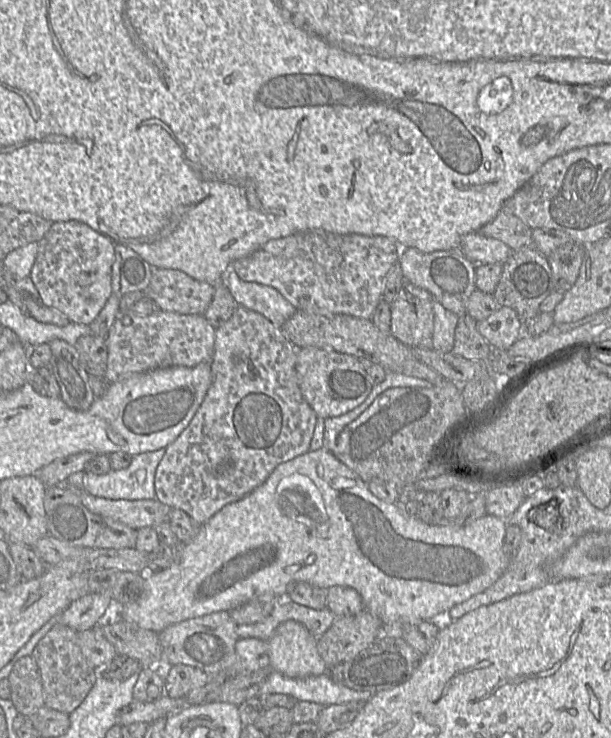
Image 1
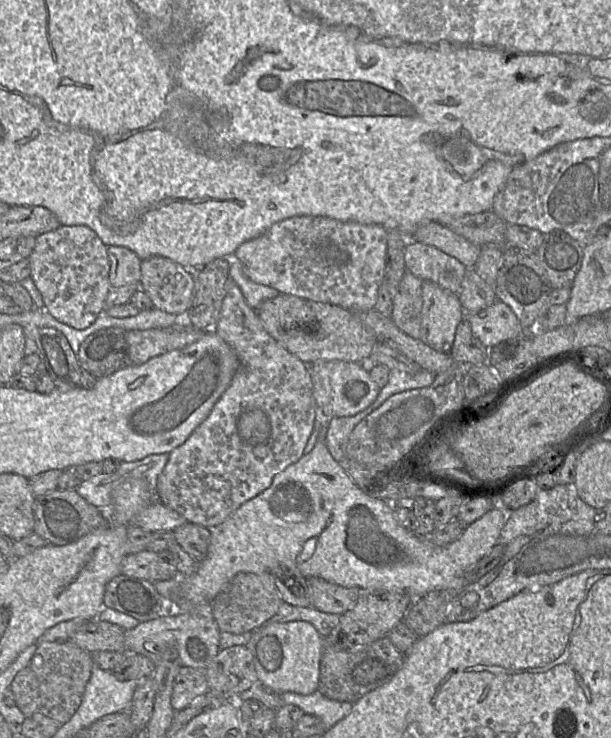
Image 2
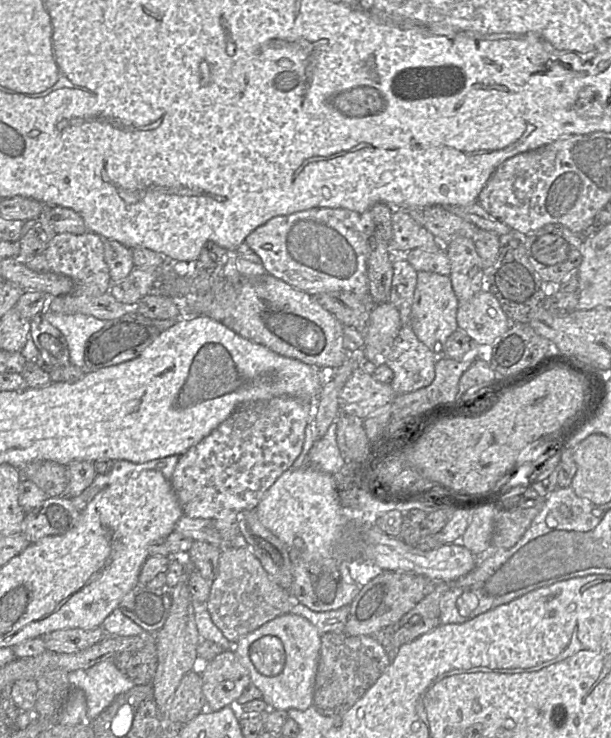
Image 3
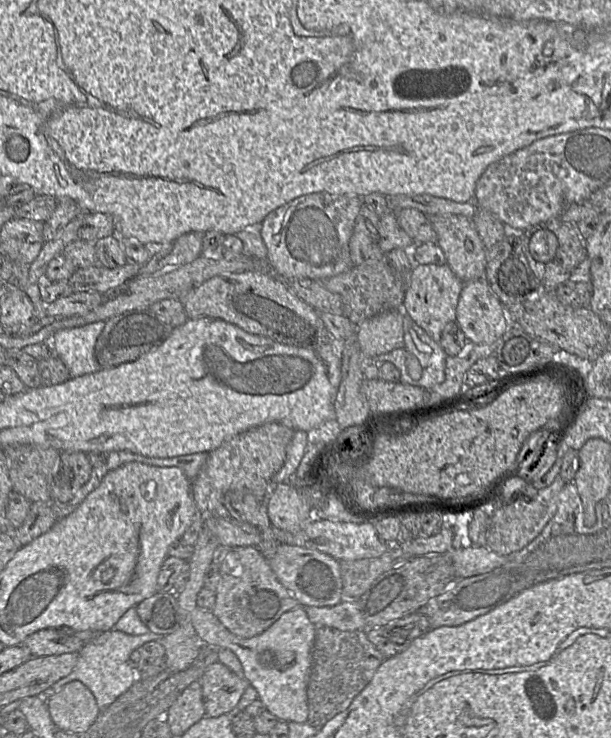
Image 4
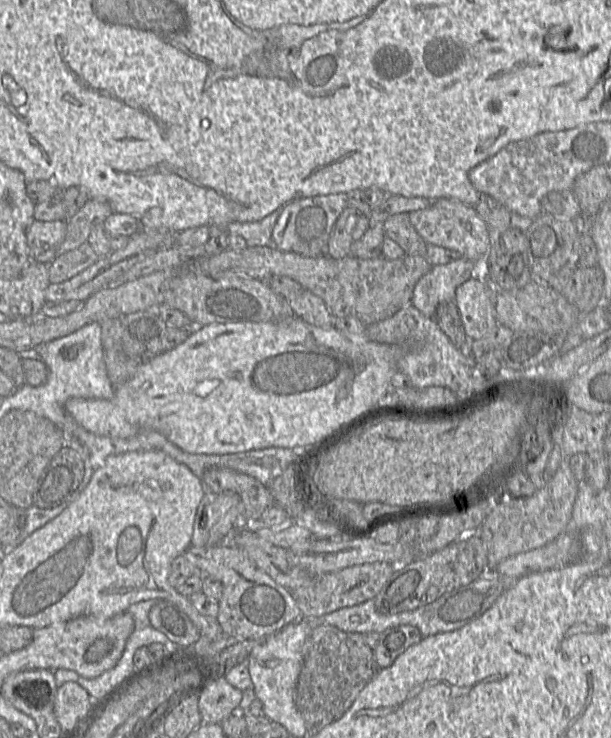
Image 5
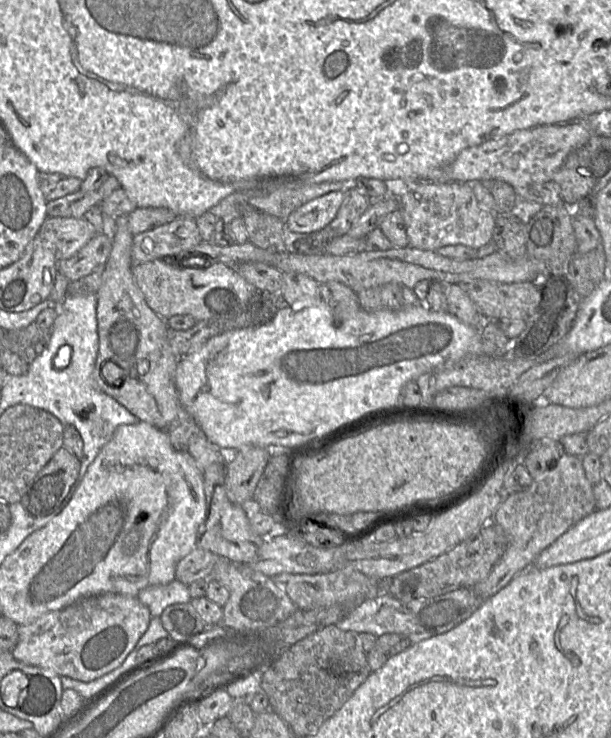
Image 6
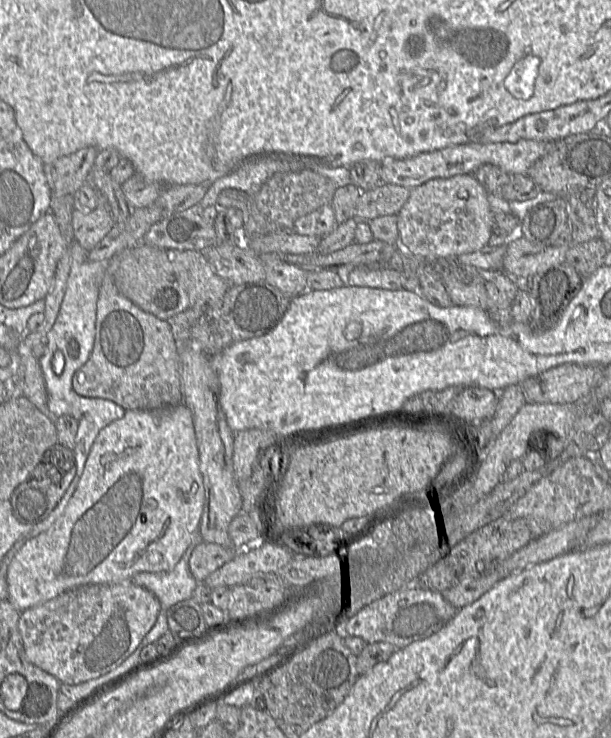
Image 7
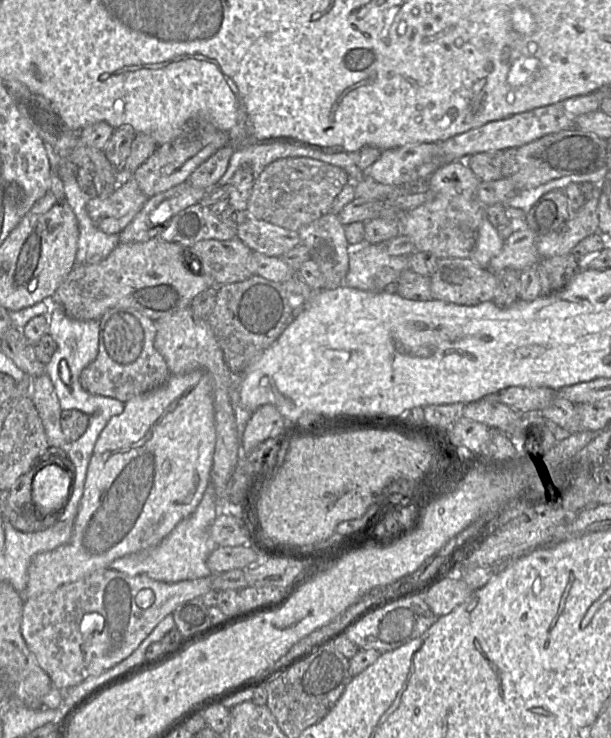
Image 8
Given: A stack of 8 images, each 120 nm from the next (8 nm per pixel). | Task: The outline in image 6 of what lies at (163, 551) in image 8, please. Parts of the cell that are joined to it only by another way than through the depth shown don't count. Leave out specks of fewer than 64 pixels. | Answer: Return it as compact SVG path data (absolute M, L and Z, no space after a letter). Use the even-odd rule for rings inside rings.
M177 579L166 585L150 585L138 593L138 599L150 610L151 616L161 616L164 609L191 601L189 588Z

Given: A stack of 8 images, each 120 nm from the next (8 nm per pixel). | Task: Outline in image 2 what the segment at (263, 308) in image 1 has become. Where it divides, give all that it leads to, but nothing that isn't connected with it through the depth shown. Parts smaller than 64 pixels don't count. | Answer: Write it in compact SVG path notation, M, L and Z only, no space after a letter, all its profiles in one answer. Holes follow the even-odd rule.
M234 256L229 259L229 277L239 287L246 303L252 309L257 309L263 302L273 299L280 292L270 286L257 284L249 280L243 273L241 262Z

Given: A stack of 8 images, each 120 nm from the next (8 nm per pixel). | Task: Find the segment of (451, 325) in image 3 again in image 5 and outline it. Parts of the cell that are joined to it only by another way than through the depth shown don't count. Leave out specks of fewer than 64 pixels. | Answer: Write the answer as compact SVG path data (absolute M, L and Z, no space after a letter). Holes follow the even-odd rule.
M461 257L445 265L432 266L416 283L411 304L423 315L435 317L442 302L455 301L456 289L476 276L483 268L483 261Z

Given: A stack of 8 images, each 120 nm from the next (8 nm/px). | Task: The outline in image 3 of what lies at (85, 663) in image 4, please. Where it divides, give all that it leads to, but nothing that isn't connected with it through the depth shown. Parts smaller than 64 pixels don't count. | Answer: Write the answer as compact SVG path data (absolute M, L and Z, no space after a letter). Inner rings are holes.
M109 658L85 670L69 673L72 688L81 689L86 696L87 722L95 720L114 699L135 686L125 673Z

